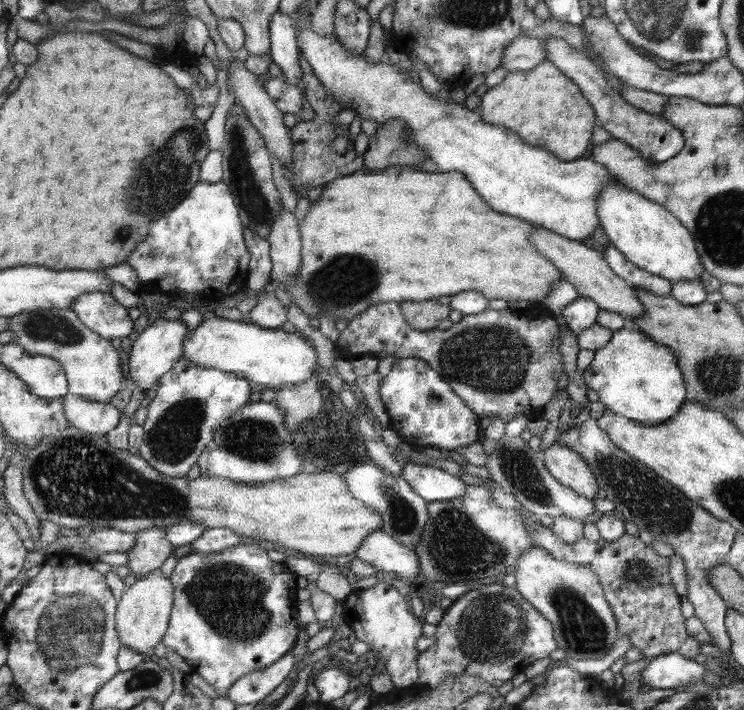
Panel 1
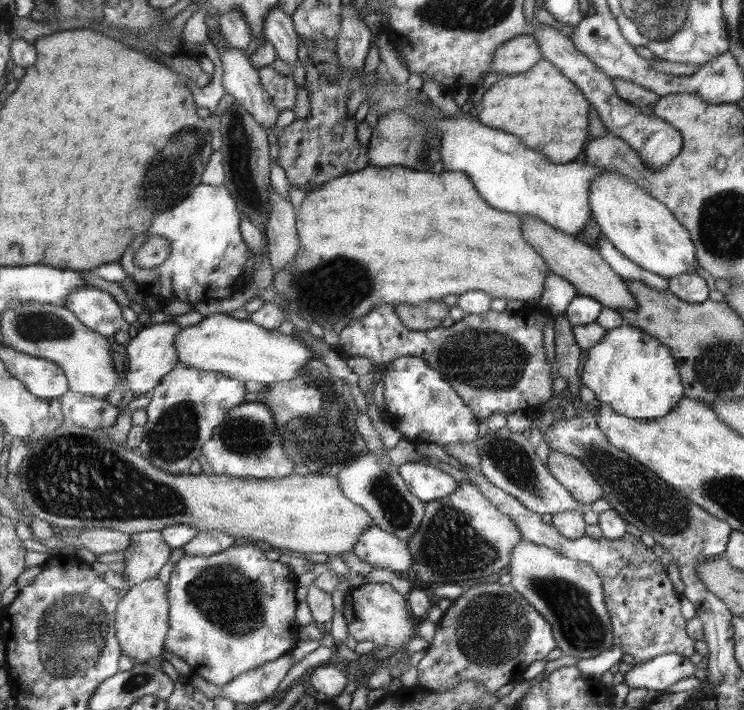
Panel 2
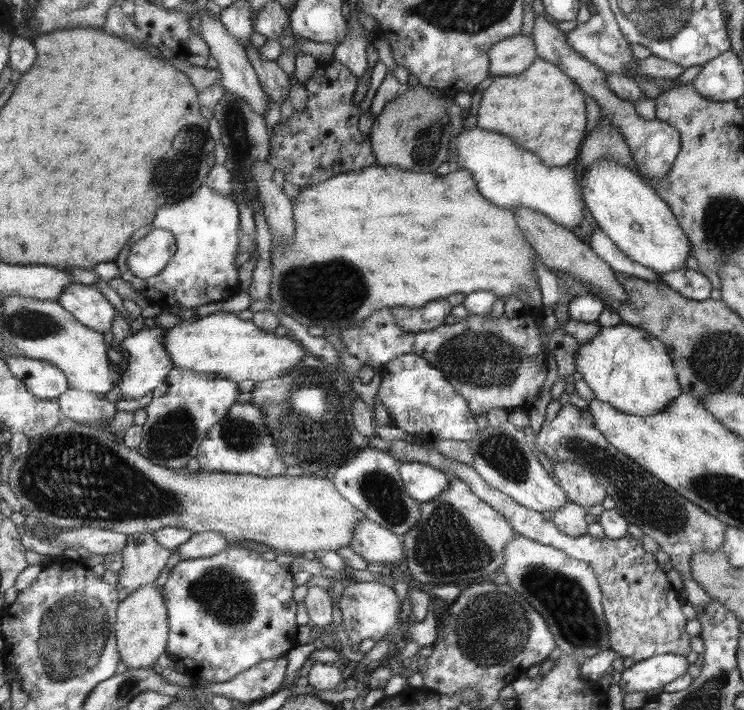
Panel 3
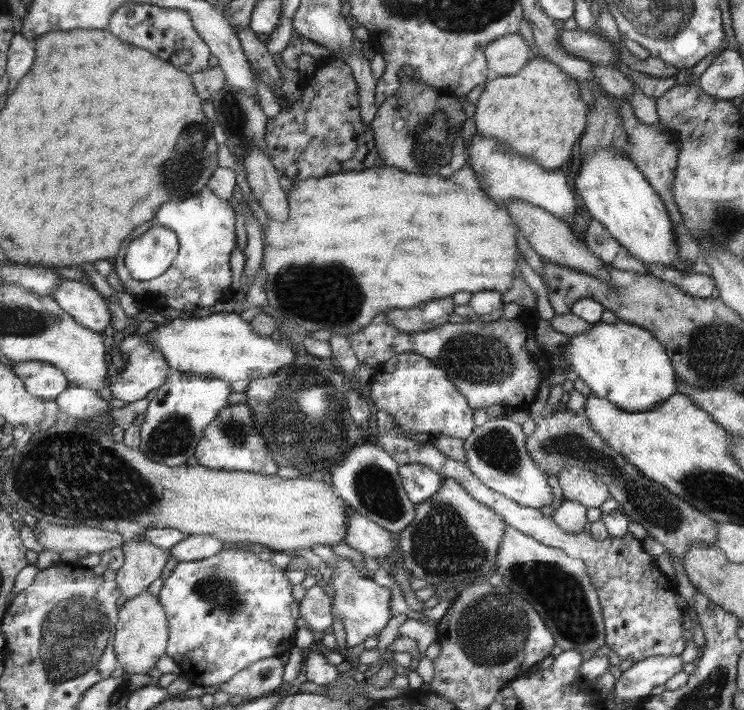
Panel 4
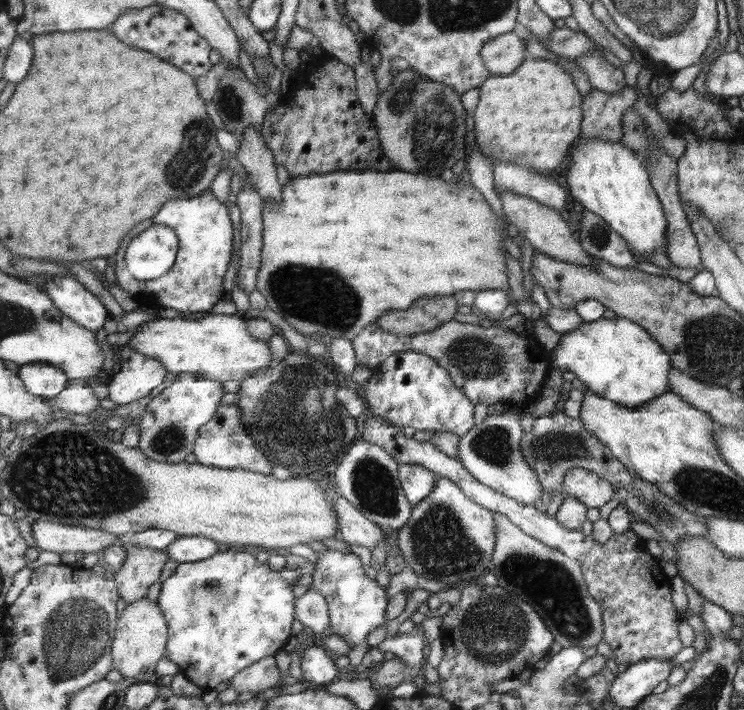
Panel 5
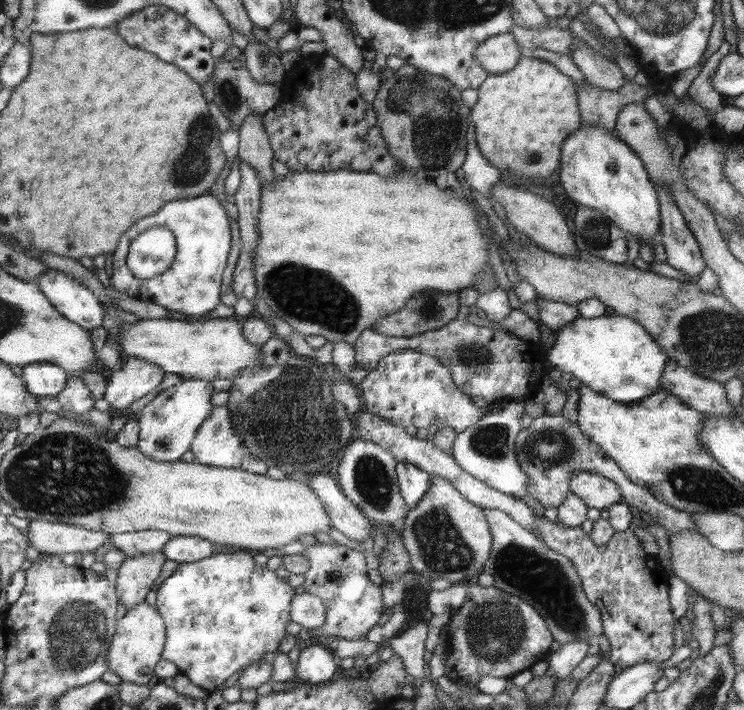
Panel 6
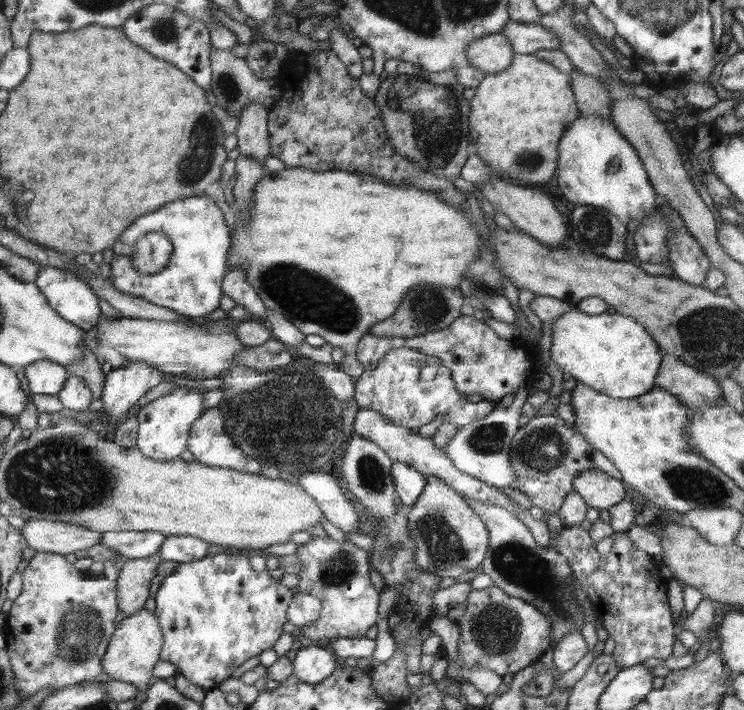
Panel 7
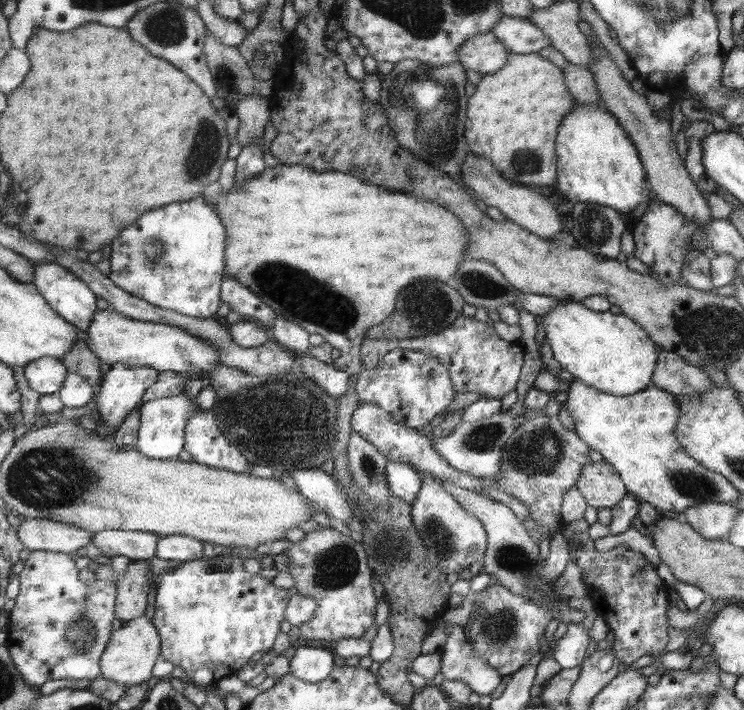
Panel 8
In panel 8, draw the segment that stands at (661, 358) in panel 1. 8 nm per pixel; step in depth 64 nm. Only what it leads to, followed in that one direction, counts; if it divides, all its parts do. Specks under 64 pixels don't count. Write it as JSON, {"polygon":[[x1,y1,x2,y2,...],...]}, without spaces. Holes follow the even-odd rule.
{"polygon":[[555,300,553,310,540,318,543,331,545,331,544,339,549,343,553,358,574,380,615,396,631,396,651,383,651,374,658,360,656,345,633,319,621,314,611,314,608,310,605,312,587,310,587,306,583,306,581,301,571,300]]}

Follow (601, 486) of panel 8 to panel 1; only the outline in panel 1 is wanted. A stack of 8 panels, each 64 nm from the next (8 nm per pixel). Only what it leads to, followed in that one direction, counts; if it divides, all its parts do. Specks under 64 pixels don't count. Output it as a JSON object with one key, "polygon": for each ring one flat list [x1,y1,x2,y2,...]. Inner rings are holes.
{"polygon":[[553,443,541,454,547,473,559,484,581,497,594,500,600,496,598,480,583,457,567,446]]}

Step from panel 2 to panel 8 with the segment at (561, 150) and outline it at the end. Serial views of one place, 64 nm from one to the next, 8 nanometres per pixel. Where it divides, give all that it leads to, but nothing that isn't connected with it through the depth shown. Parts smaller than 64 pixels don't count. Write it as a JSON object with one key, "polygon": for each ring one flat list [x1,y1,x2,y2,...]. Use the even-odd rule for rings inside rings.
{"polygon":[[537,53,507,54,506,64,497,72,482,75,475,91,466,102,464,136,469,152,491,162,503,178,517,185,537,184,551,186,557,180,557,151,554,147,559,120,575,106,573,95,563,82,561,69,549,64,549,60]]}

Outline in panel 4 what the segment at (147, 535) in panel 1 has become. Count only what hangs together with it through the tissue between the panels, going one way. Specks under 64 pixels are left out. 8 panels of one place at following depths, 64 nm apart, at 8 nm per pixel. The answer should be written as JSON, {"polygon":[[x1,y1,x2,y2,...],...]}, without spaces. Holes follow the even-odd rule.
{"polygon":[[143,534,124,539,120,548,124,561,116,570,114,581,126,600,147,591,147,586,159,578,170,551,153,545]]}

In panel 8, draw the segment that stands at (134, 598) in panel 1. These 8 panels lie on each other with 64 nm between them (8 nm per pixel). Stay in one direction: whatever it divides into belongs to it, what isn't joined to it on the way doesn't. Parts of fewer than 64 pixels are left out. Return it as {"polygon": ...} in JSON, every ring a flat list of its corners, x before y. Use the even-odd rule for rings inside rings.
{"polygon":[[145,615,125,621,111,634,109,644,102,653,100,664,101,677,121,684,126,688,147,683,151,678,151,668,159,656,159,636,154,622]]}

